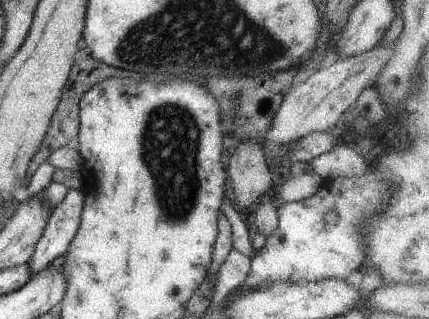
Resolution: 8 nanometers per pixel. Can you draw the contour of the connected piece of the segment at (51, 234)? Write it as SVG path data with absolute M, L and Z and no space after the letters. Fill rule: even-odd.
M69 190L62 203L51 212L27 264L31 276L49 268L56 258L66 253L78 233L84 204L83 190Z

